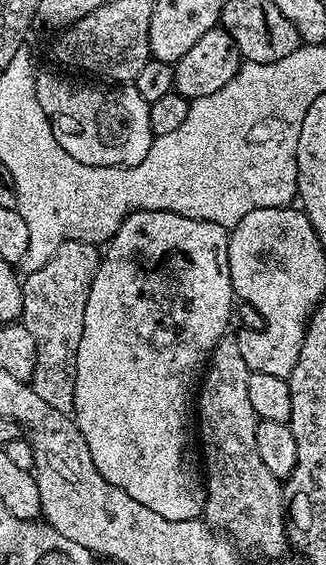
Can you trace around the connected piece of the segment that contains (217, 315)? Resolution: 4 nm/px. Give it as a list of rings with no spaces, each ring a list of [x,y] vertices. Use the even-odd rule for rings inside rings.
[[[133,211],[123,220],[113,238],[108,240],[105,249],[95,273],[95,281],[91,281],[85,306],[83,337],[79,341],[77,354],[75,405],[72,414],[79,433],[83,433],[87,441],[87,449],[91,449],[91,461],[95,461],[95,469],[99,469],[99,473],[103,473],[103,477],[111,481],[111,485],[123,489],[127,497],[135,497],[139,505],[147,505],[147,509],[159,513],[159,517],[167,517],[167,521],[201,519],[205,509],[205,480],[199,477],[198,468],[197,471],[193,468],[199,463],[199,455],[195,450],[195,400],[209,362],[209,354],[230,330],[229,318],[233,315],[235,296],[229,268],[229,231],[211,221],[195,221],[191,217],[179,217],[179,213],[170,211]]]

